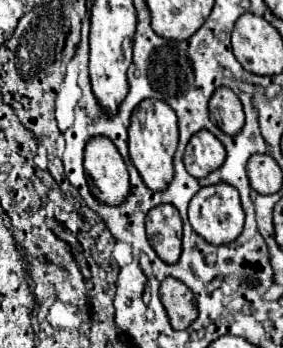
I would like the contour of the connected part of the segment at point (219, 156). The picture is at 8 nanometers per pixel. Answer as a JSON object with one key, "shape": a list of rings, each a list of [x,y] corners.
{"shape":[[[199,131],[187,143],[183,163],[189,175],[197,179],[207,177],[225,163],[225,147],[213,133]]]}

